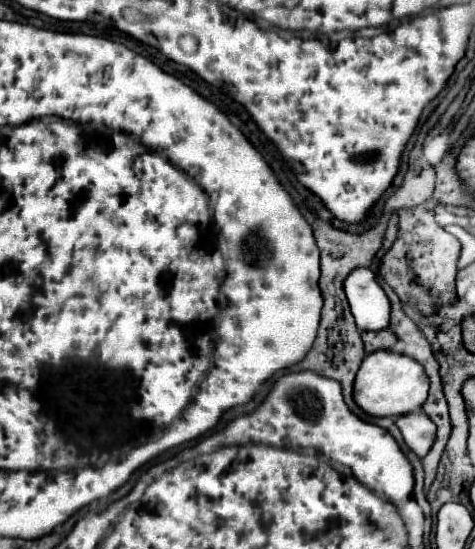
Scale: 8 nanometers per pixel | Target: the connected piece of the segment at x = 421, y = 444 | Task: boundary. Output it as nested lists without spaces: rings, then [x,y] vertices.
[[[419,411],[419,413],[409,413],[409,415],[397,417],[395,425],[399,427],[399,431],[405,439],[405,445],[419,459],[423,459],[425,453],[429,453],[429,447],[433,445],[435,431],[437,431],[437,427],[433,427],[431,419]]]

